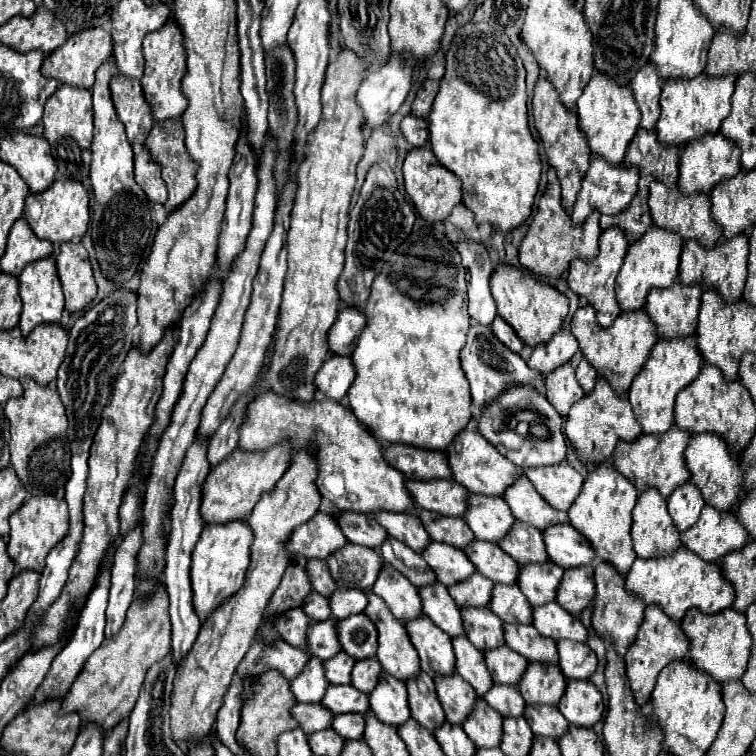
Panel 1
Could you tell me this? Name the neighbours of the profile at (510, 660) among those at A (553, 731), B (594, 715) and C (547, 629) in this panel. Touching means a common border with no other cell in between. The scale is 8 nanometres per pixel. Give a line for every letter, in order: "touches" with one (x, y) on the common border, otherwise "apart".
A: apart
B: apart
C: apart

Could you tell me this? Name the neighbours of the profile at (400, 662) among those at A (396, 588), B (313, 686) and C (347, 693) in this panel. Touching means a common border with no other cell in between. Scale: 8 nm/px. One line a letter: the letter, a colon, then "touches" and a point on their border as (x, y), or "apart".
A: touches (387, 606)
B: apart
C: apart

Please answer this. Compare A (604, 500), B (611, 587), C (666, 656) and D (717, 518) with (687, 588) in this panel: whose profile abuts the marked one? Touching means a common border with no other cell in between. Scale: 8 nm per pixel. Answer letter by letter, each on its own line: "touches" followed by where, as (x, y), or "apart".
A: touches (631, 565)
B: touches (633, 593)
C: touches (664, 611)
D: touches (699, 555)

